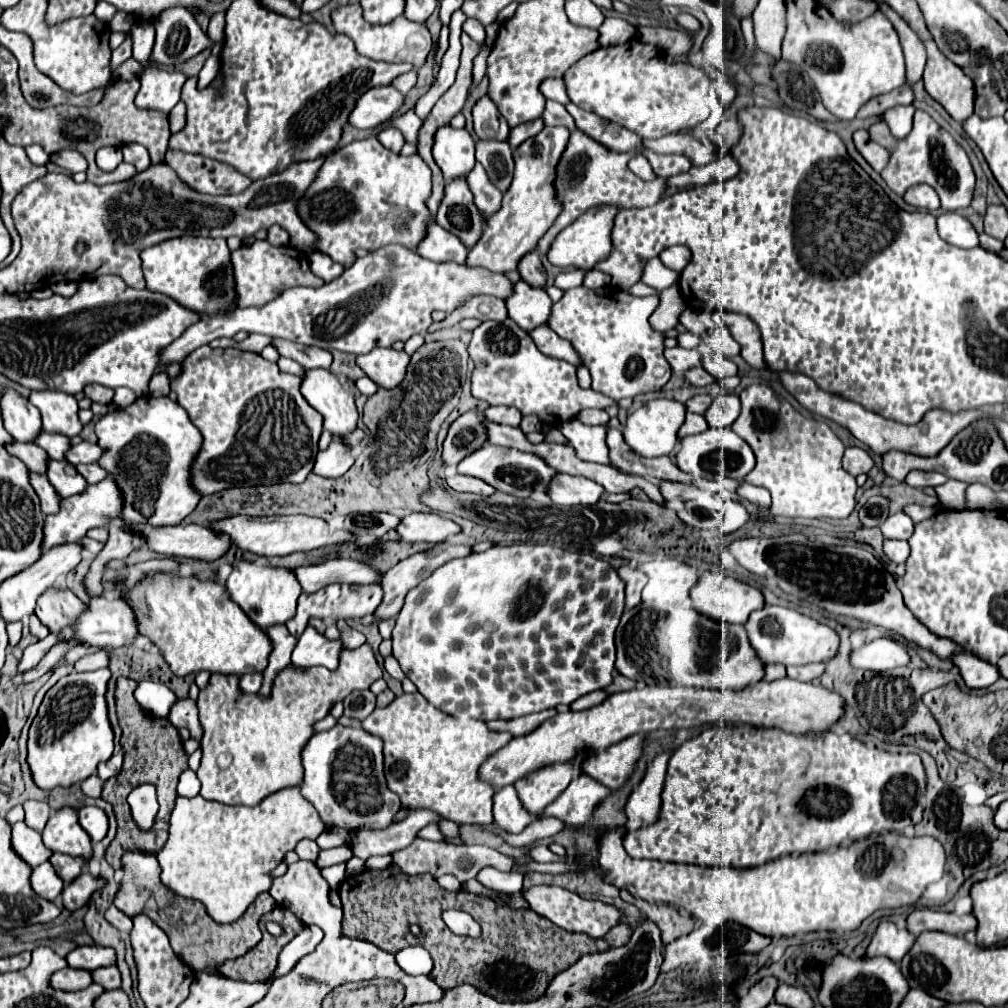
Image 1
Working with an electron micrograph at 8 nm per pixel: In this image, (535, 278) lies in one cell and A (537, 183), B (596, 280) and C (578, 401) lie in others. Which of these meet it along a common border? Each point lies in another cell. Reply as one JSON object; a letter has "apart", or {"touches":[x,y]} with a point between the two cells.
{"A":{"touches":[524,257]},"B":"apart","C":"apart"}

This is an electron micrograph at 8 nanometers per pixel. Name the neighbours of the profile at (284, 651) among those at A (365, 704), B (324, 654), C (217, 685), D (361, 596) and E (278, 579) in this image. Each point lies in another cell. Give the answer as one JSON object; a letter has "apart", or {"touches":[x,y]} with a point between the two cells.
{"A":"apart","B":{"touches":[292,650]},"C":{"touches":[272,684]},"D":{"touches":[290,632]},"E":{"touches":[274,625]}}

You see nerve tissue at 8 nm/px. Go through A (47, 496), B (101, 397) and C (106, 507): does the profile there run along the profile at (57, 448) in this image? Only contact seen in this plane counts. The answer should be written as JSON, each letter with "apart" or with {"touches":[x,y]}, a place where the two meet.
{"A":"apart","B":"apart","C":"apart"}

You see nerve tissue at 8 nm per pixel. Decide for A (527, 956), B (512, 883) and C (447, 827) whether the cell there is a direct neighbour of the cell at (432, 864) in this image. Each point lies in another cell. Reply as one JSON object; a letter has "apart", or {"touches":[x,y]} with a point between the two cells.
{"A":{"touches":[413,874]},"B":{"touches":[492,867]},"C":{"touches":[453,841]}}

